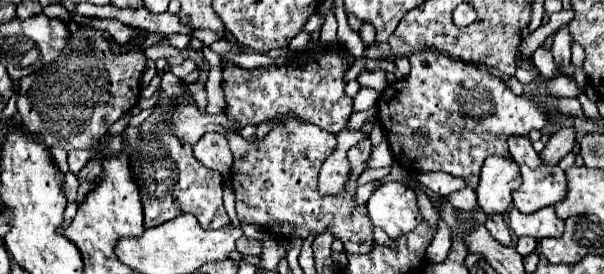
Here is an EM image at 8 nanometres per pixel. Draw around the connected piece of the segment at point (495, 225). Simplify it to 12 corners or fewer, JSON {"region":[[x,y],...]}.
{"region":[[501,214],[487,218],[489,234],[497,242],[511,246],[511,230]]}

